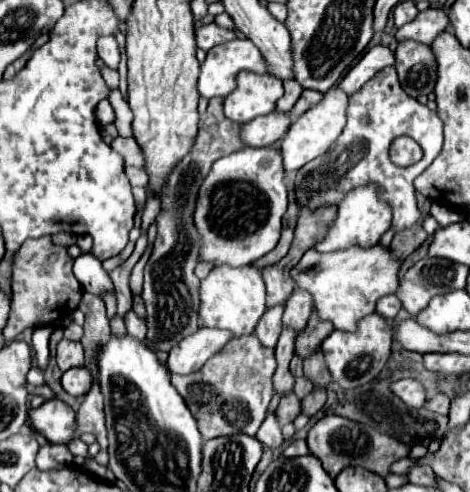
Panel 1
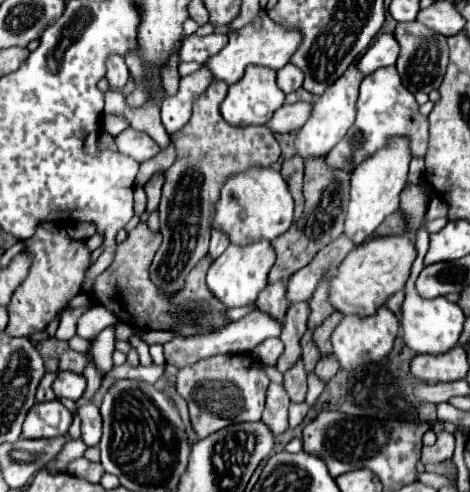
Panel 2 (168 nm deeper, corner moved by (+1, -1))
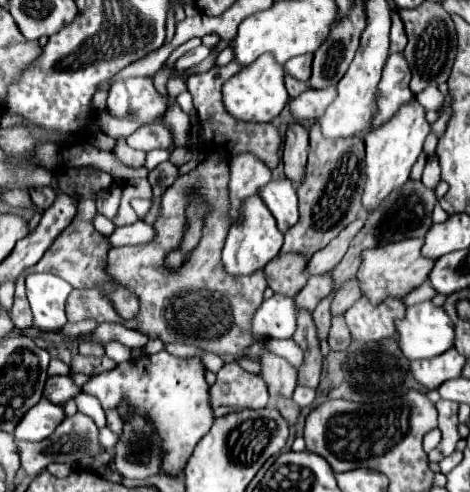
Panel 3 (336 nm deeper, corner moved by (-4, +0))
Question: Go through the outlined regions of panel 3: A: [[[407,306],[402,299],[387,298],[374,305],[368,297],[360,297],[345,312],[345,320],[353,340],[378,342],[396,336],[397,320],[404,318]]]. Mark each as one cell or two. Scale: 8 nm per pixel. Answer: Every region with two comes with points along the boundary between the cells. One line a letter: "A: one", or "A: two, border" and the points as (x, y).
A: one

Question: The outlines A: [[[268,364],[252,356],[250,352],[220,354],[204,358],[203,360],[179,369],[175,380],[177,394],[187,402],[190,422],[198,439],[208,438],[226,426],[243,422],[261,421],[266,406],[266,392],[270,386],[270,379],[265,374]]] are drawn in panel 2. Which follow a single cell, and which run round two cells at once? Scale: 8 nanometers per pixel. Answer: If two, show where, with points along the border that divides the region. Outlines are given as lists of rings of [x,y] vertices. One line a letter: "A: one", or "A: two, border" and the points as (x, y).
A: one

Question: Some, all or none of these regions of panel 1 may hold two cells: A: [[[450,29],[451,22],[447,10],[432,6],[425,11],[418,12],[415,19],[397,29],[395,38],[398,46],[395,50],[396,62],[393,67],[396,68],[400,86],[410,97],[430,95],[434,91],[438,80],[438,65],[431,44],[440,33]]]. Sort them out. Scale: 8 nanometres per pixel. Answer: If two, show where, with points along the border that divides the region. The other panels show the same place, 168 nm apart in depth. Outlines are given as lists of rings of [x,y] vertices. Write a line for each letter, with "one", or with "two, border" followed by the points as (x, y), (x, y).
A: two, border (398, 42), (404, 39), (412, 39), (430, 44)

